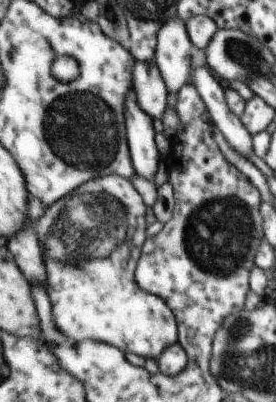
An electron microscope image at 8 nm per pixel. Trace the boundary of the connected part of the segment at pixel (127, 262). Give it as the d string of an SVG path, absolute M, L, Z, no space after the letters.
M114 174L103 178L96 178L87 184L84 184L79 192L74 193L70 197L63 197L62 200L56 201L49 207L49 210L32 223L35 229L35 235L42 242L42 246L46 249L46 265L49 273L49 296L53 305L53 314L55 324L58 329L75 339L80 340L96 340L111 343L119 347L124 353L132 352L139 356L154 359L158 361L162 352L168 346L174 345L179 341L179 321L176 320L173 309L168 305L164 298L158 297L156 294L145 290L136 279L136 270L139 267L139 261L142 259L144 245L147 243L148 236L148 201L144 201L144 193L140 193L140 189L136 189L128 178Z

